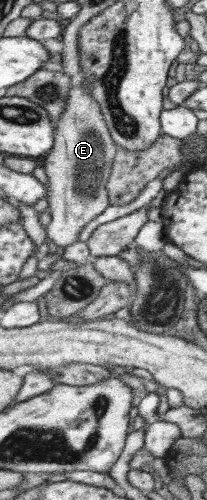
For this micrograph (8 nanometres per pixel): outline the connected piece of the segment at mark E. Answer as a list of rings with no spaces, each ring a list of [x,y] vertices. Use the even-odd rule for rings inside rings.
[[[90,76],[73,80],[64,111],[56,120],[52,147],[43,160],[47,177],[46,210],[50,216],[46,238],[57,247],[65,248],[79,241],[81,230],[108,207],[104,186],[118,146],[111,140],[98,106],[90,97],[90,80]]]

